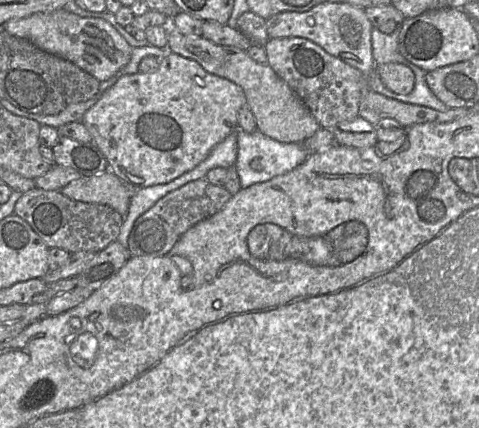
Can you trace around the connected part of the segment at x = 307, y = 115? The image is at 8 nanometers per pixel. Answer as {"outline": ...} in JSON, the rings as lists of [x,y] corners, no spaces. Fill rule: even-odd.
{"outline":[[[171,18],[162,26],[167,35],[168,51],[196,61],[208,73],[225,78],[243,89],[247,106],[256,120],[256,130],[265,136],[281,143],[303,143],[320,129],[309,109],[268,64],[257,63],[245,50],[217,45],[203,36],[182,34]]]}

